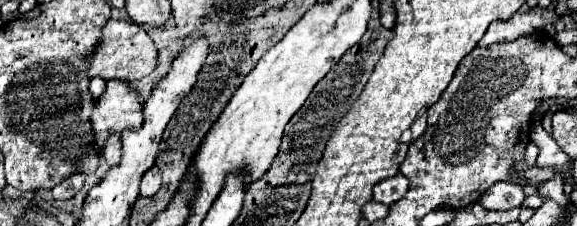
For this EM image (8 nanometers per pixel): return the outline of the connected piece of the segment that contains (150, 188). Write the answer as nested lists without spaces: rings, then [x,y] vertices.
[[[153,166],[153,168],[149,168],[149,172],[143,174],[139,194],[141,196],[153,196],[159,190],[159,186],[161,186],[161,172],[157,166]]]

